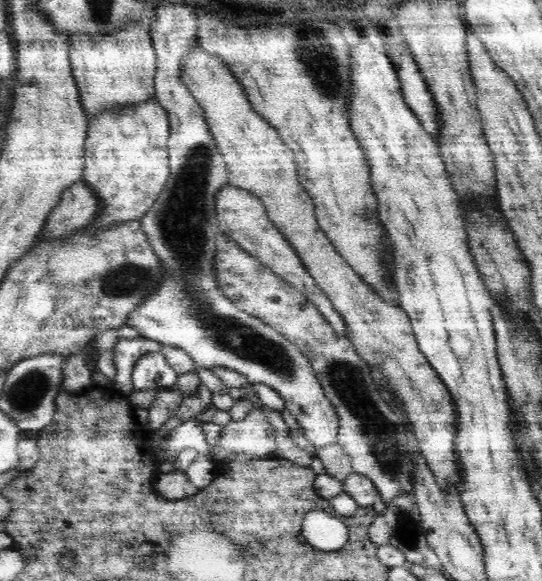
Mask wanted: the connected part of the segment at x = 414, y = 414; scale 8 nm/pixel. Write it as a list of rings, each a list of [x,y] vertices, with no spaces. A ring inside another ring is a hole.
[[[200,44],[193,49],[193,51],[189,51],[187,55],[183,55],[183,71],[181,71],[181,80],[183,83],[189,88],[189,91],[193,94],[193,97],[198,101],[198,104],[201,106],[201,109],[204,113],[205,122],[207,122],[207,126],[209,126],[209,132],[211,132],[211,136],[213,136],[213,140],[215,140],[215,145],[219,148],[219,152],[223,155],[223,160],[225,160],[225,164],[228,170],[228,185],[240,188],[241,190],[249,191],[251,194],[255,195],[261,202],[263,206],[266,207],[266,214],[268,215],[268,219],[274,224],[274,227],[285,237],[285,240],[291,244],[291,247],[295,248],[297,255],[300,257],[303,265],[307,268],[307,271],[315,278],[317,282],[317,286],[321,288],[321,291],[327,295],[327,298],[331,301],[333,308],[339,312],[343,316],[343,320],[345,320],[345,326],[347,326],[347,337],[351,340],[353,347],[357,350],[357,354],[367,362],[368,367],[377,366],[379,370],[381,370],[381,374],[383,374],[383,379],[389,385],[391,391],[395,393],[399,402],[403,404],[403,411],[405,413],[406,421],[409,423],[409,431],[411,431],[411,436],[417,442],[417,449],[418,451],[425,456],[425,461],[431,469],[431,472],[435,474],[435,479],[437,484],[439,484],[439,488],[453,488],[458,489],[458,485],[460,484],[460,467],[458,467],[458,461],[456,458],[456,451],[455,451],[455,439],[457,439],[456,433],[456,417],[457,412],[447,389],[447,386],[441,381],[441,378],[437,375],[437,372],[431,367],[431,364],[427,361],[424,353],[421,353],[419,349],[415,334],[412,330],[412,325],[409,319],[409,316],[406,314],[406,311],[403,310],[400,306],[395,306],[395,304],[389,304],[387,302],[383,302],[381,300],[381,296],[377,294],[377,292],[373,291],[367,285],[360,275],[357,275],[357,272],[345,261],[345,258],[339,254],[337,248],[332,244],[332,242],[326,237],[326,234],[321,230],[321,227],[318,225],[316,216],[315,216],[315,206],[311,197],[308,195],[308,192],[301,186],[300,181],[298,179],[298,172],[296,167],[296,161],[293,156],[293,152],[289,149],[289,146],[285,145],[284,141],[279,137],[277,131],[273,129],[269,125],[269,122],[266,119],[263,119],[258,113],[253,111],[251,107],[250,101],[247,99],[246,93],[244,89],[241,87],[241,84],[236,80],[236,77],[232,74],[232,70],[227,67],[218,55],[211,55],[207,53]]]

